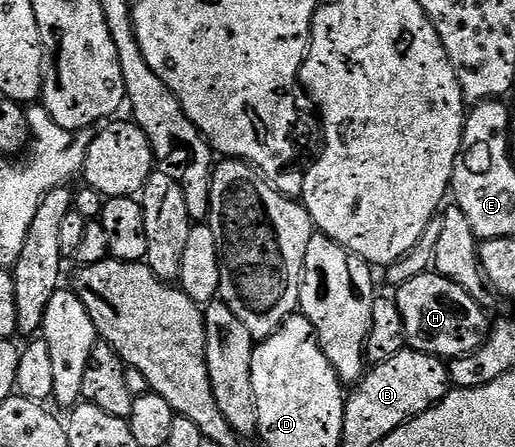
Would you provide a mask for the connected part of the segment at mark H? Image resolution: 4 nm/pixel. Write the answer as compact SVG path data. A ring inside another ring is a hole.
M436 271L424 273L407 283L396 286L395 300L397 302L397 313L401 317L401 326L405 332L405 344L414 353L435 353L442 359L468 357L475 353L486 339L486 310L475 300L468 289L459 287L451 279L439 276Z

